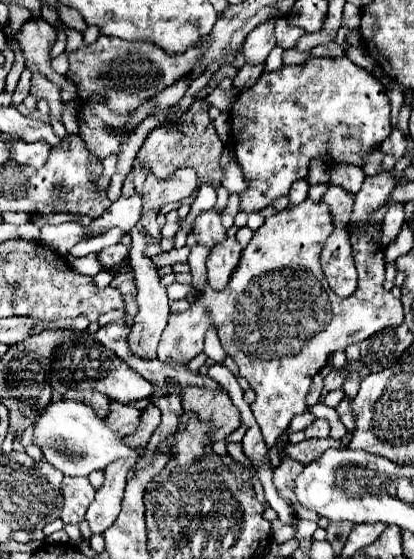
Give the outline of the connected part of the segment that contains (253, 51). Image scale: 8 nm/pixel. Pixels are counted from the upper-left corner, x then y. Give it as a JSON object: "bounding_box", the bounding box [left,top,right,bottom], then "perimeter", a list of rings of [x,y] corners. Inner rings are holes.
{"bounding_box":[243,19,275,65],"perimeter":[[[269,19],[249,33],[249,37],[243,45],[243,55],[249,65],[263,65],[265,63],[267,55],[275,47],[273,27],[275,27],[275,19]]]}

